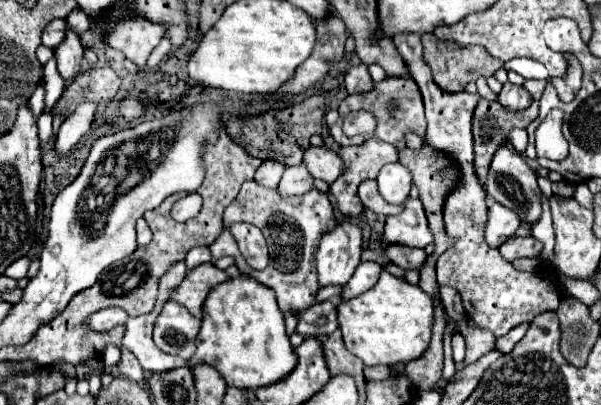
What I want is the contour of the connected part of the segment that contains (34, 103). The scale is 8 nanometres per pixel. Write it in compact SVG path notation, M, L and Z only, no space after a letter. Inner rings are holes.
M44 80L36 86L36 90L34 90L34 94L28 102L30 102L30 108L32 108L34 116L40 116L42 110L44 110Z

